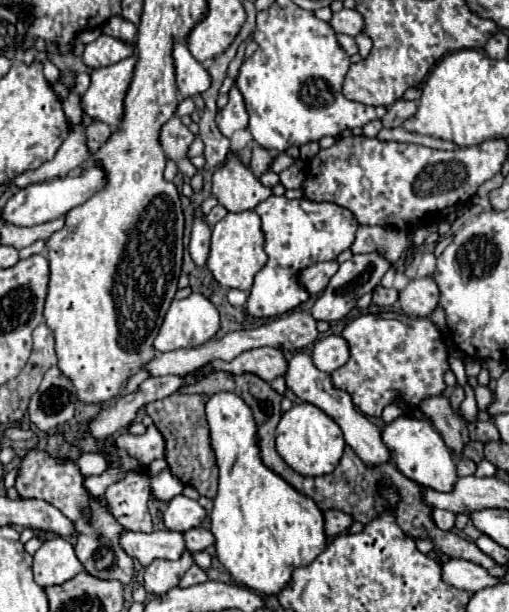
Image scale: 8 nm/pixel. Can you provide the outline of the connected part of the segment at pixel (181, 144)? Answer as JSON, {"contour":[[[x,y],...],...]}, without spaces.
{"contour":[[[177,116],[169,118],[163,124],[161,134],[159,134],[159,144],[161,144],[163,152],[165,152],[165,156],[169,160],[173,160],[177,164],[177,168],[185,176],[189,176],[189,178],[193,178],[199,172],[191,164],[191,160],[187,158],[187,150],[189,150],[189,146],[191,146],[193,140],[195,140],[195,134],[191,134],[191,130]]]}

